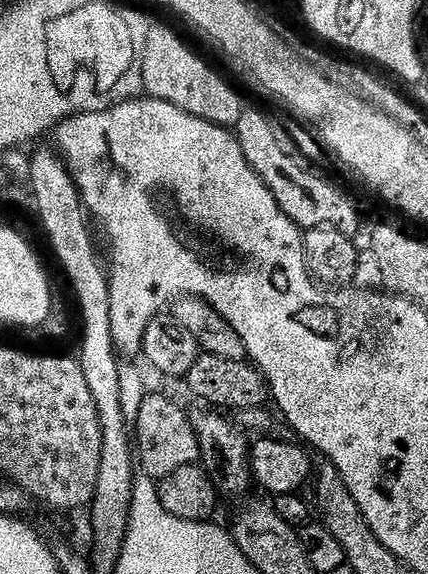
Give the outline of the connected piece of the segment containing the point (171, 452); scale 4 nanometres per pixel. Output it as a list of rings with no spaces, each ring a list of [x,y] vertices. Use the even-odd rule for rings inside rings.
[[[147,393],[140,405],[136,426],[136,459],[149,479],[160,481],[176,473],[176,469],[193,467],[199,462],[202,446],[198,443],[191,416],[186,416],[168,396]]]

